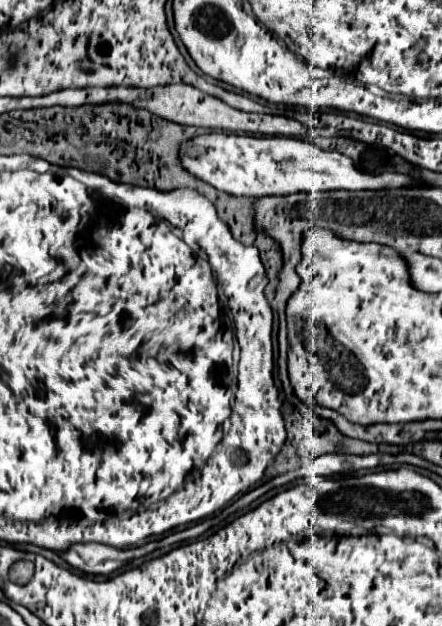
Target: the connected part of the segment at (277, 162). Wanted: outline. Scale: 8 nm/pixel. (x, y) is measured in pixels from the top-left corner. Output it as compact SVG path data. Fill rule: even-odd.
M204 134L182 146L182 164L198 176L200 180L212 184L214 188L234 194L234 196L286 196L294 192L320 192L320 190L382 190L398 186L420 184L410 176L384 172L380 176L370 176L352 164L352 160L340 152L324 152L302 138L264 138L264 136L242 136L242 134Z

